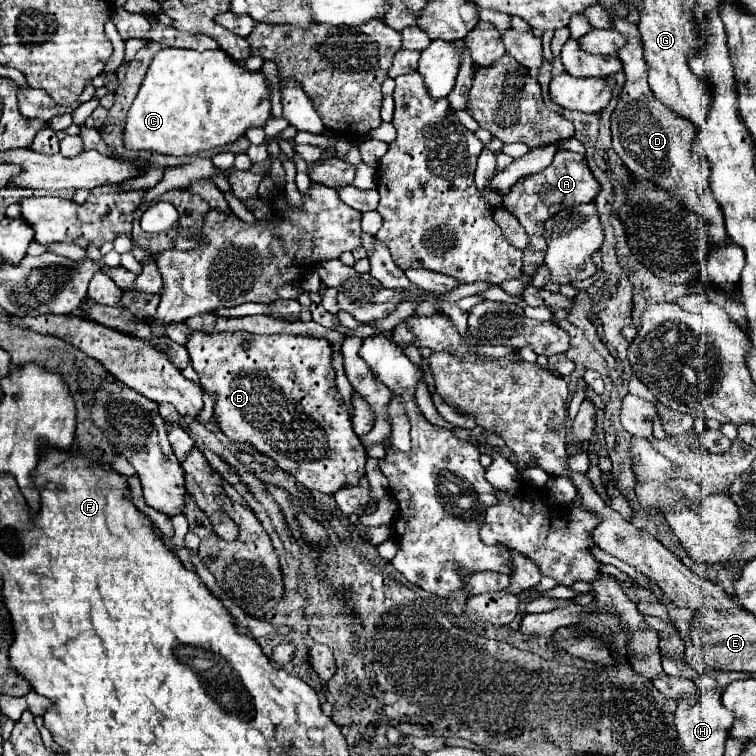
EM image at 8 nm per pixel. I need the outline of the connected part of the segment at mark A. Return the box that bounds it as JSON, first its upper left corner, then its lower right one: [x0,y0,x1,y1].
[502,149,599,277]

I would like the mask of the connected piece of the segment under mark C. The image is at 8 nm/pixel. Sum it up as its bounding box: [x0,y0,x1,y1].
[123,47,271,155]

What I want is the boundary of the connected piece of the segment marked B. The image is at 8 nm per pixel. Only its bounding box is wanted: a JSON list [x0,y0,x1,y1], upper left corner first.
[185,331,367,495]

